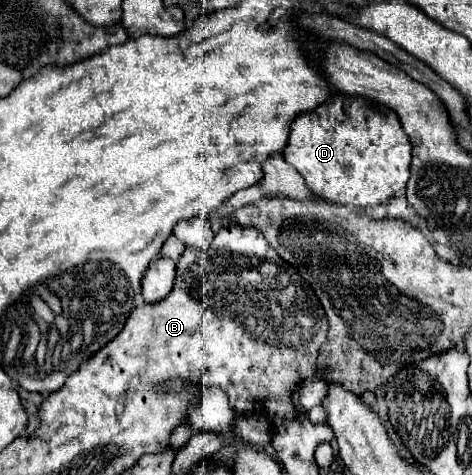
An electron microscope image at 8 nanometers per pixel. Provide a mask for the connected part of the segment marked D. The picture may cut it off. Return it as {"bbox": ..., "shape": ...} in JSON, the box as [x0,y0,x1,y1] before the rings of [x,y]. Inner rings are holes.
{"bbox":[282,94,410,208],"shape":[[[334,94],[316,110],[302,112],[290,124],[290,136],[282,150],[284,160],[298,170],[306,186],[322,200],[370,208],[384,204],[410,176],[410,140],[392,110],[370,106],[368,100]]]}

